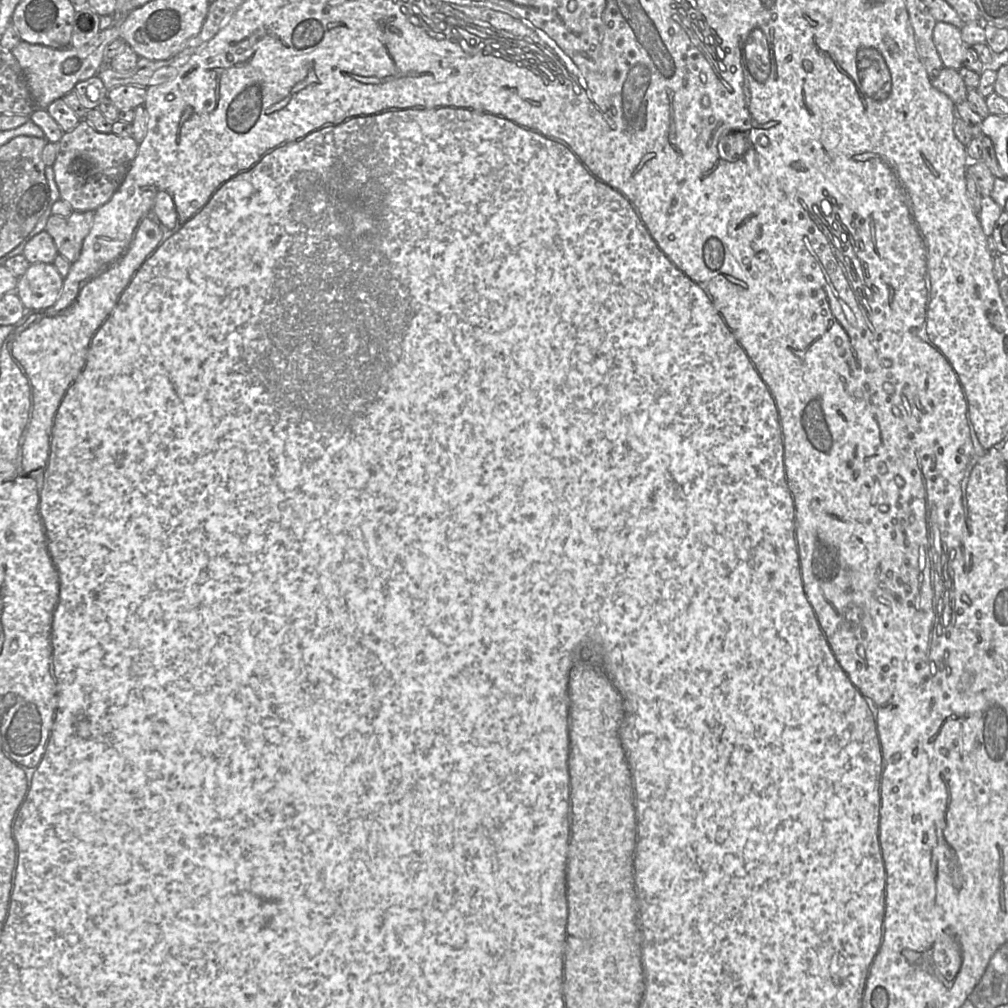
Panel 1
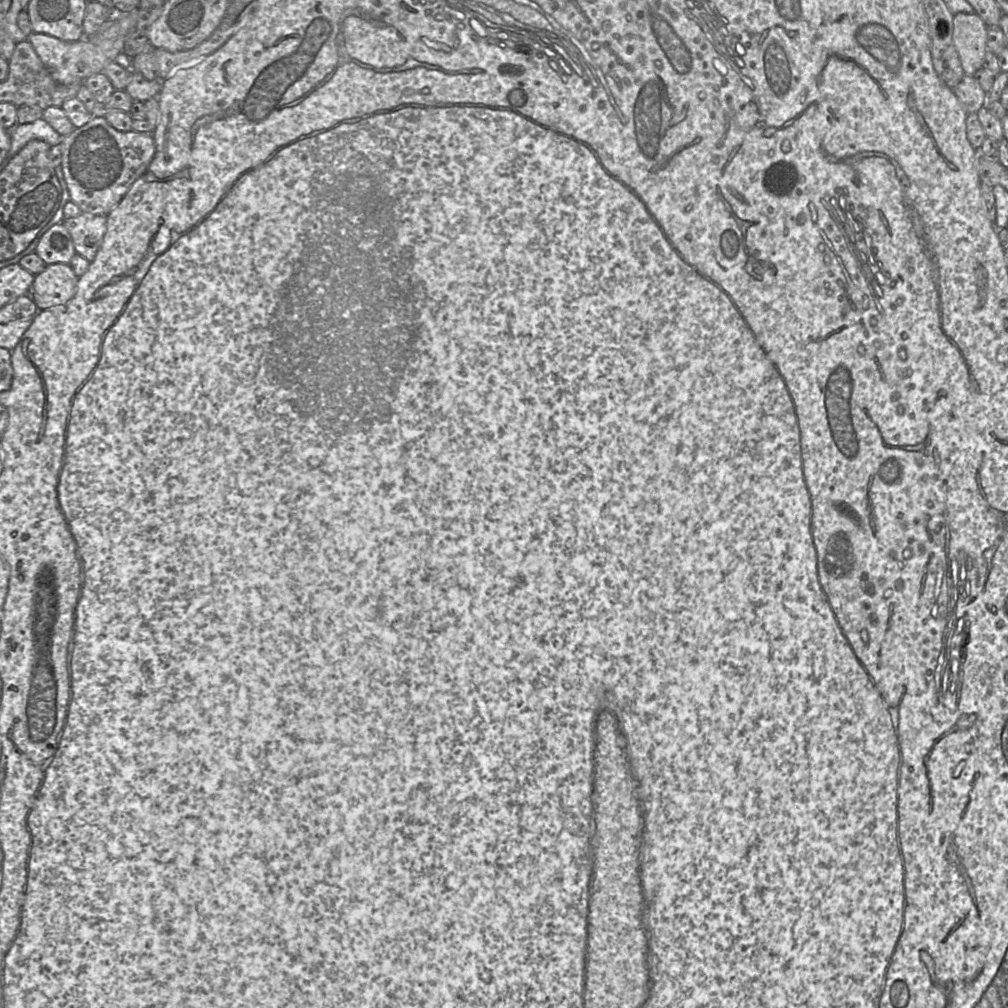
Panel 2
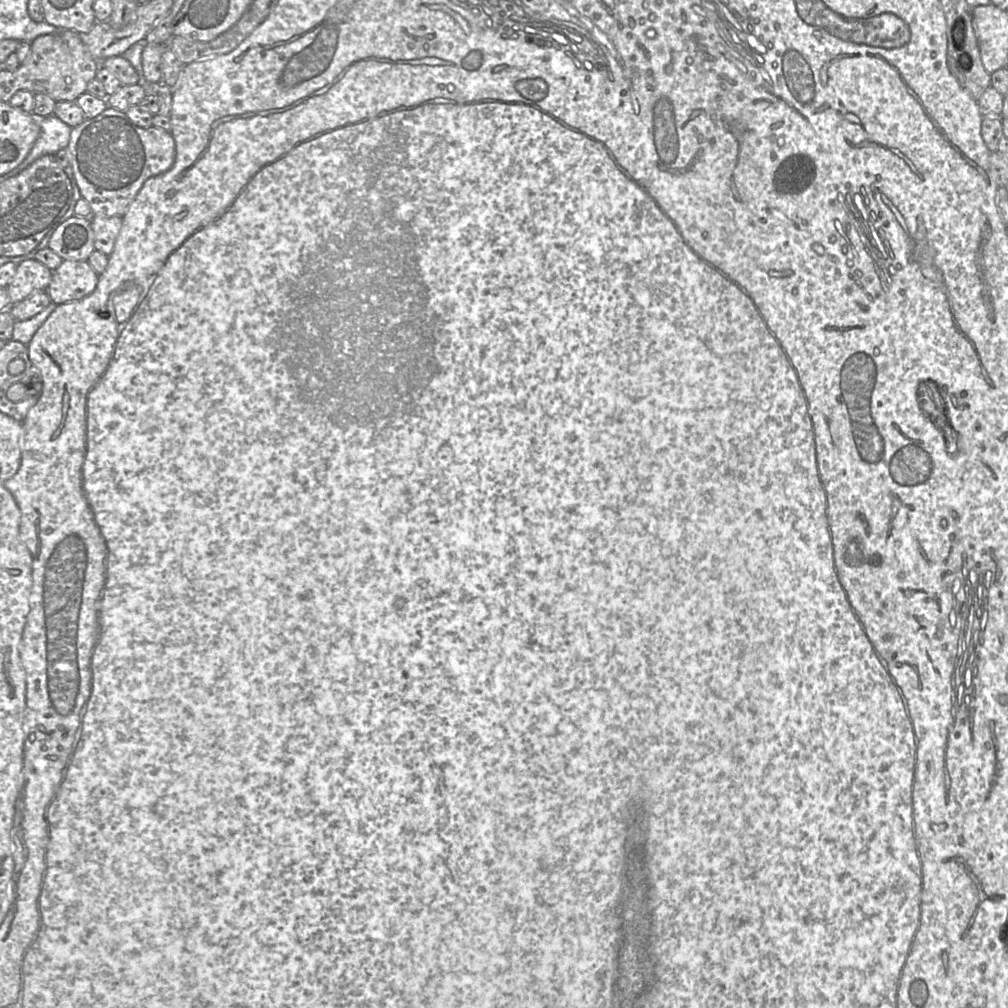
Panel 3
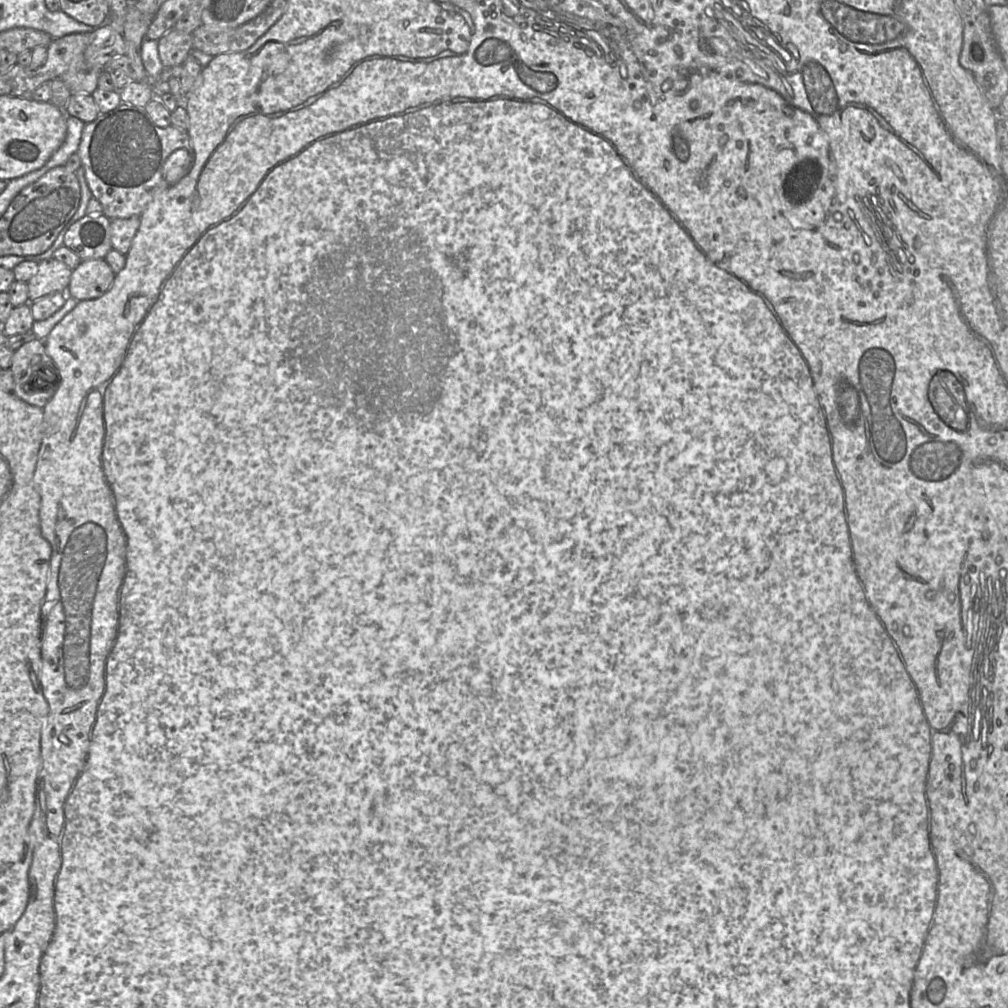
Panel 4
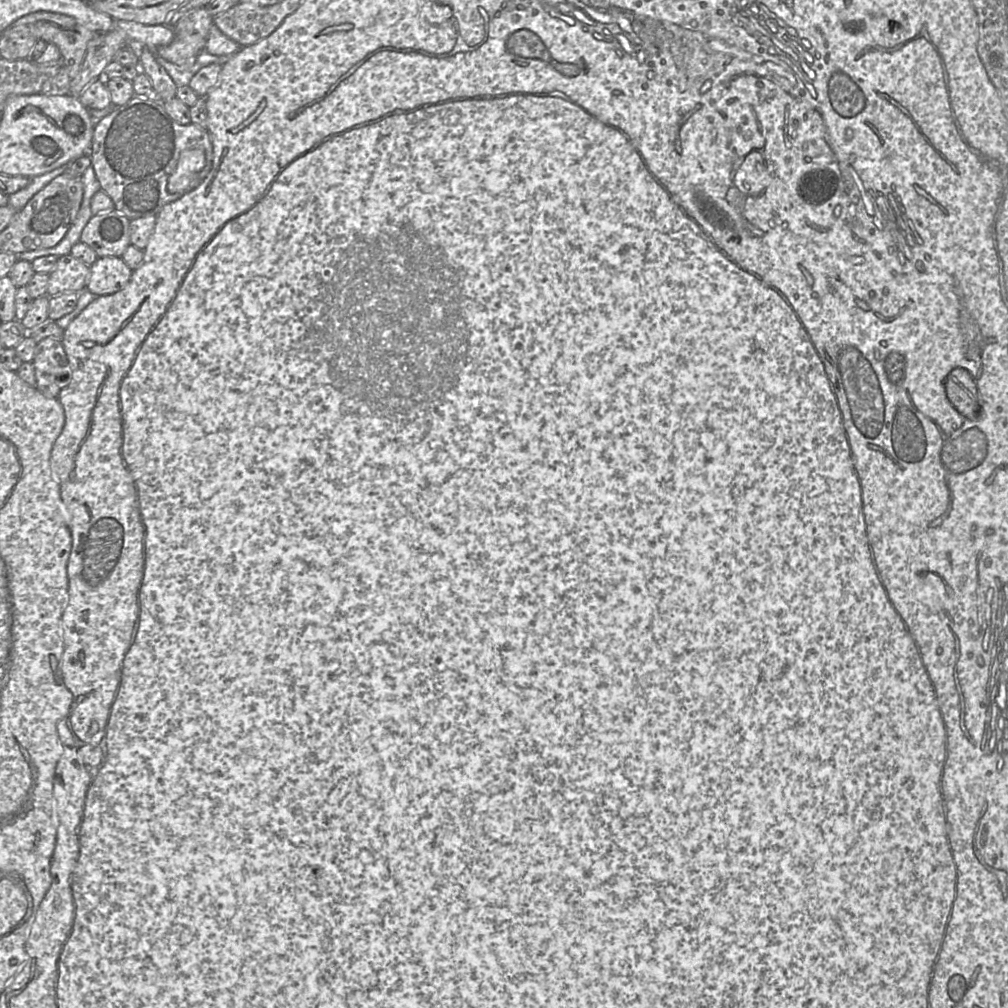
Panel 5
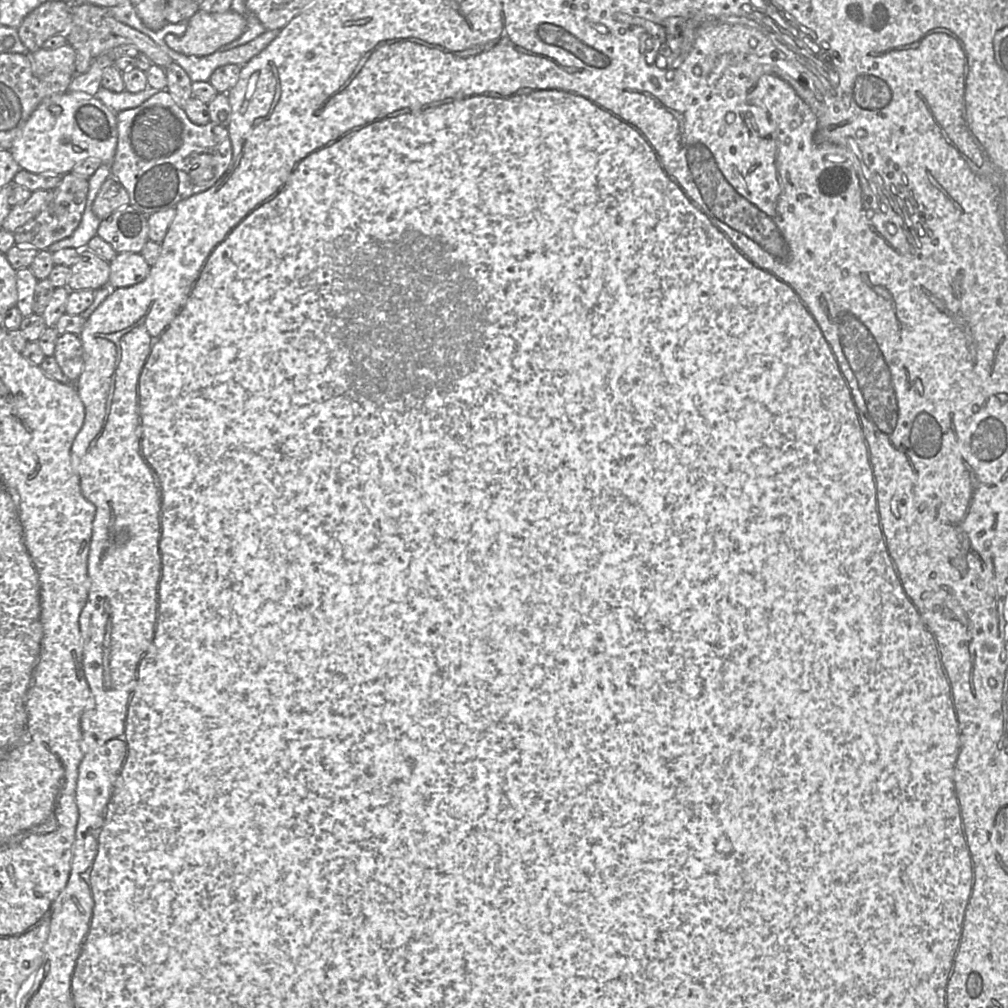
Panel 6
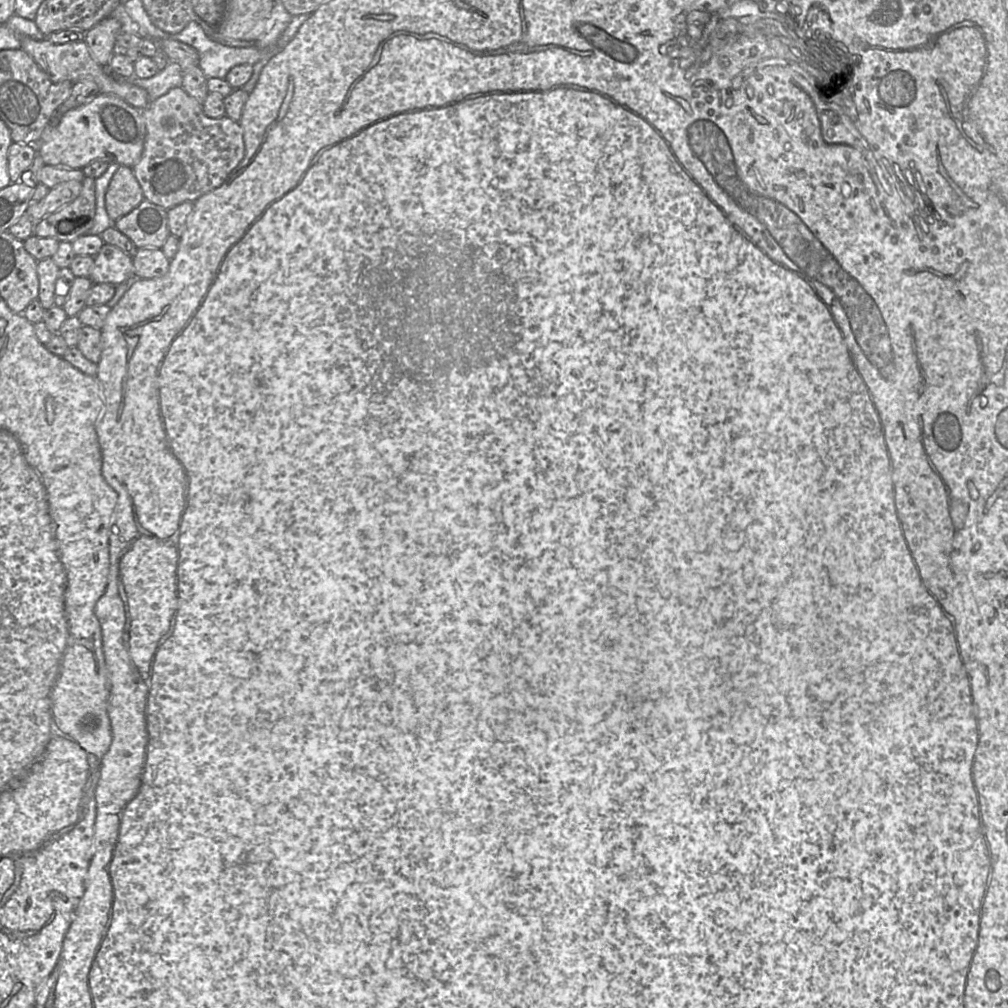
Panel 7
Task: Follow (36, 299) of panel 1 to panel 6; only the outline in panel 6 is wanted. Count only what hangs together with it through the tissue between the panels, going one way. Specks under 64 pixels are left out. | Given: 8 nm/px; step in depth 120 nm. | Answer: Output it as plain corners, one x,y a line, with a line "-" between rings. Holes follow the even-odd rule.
118,253
110,261
110,275
106,286
121,288
137,284
148,277
151,267
141,253

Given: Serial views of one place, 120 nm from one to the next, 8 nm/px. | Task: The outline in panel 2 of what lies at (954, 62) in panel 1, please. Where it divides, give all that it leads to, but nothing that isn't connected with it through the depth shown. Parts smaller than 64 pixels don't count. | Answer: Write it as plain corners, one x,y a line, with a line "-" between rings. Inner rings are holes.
959,13
954,16
952,40
965,75
973,76
983,67
988,28
976,14

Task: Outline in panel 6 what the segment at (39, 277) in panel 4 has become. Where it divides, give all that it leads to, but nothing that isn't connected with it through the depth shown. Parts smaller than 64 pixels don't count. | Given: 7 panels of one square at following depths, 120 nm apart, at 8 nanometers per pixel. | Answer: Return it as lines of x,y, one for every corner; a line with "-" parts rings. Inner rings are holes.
82,249
70,267
71,275
66,284
70,291
97,290
108,285
110,262
88,249

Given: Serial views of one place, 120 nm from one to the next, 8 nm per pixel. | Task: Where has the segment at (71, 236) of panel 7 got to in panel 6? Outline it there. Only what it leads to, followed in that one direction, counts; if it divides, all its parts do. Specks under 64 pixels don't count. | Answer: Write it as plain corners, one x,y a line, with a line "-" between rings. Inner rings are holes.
67,173
53,189
53,199
33,219
17,228
14,234
15,246
40,250
68,238
78,227
83,216
89,189
88,179

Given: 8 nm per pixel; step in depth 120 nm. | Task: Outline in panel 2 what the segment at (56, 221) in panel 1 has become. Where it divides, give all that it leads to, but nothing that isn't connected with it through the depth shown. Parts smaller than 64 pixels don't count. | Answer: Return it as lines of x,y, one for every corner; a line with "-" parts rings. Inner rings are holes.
82,213
64,218
62,223
72,237
76,254
93,261
106,232
107,216

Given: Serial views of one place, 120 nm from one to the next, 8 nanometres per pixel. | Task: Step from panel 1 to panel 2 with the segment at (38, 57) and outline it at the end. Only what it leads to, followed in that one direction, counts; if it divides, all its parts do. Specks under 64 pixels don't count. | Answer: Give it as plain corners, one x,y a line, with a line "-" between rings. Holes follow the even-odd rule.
32,33
27,40
32,44
52,78
64,85
84,82
88,77
102,72
106,65
115,61
124,46
124,39
117,39
110,49
102,49
88,41
66,42
46,34
36,33

